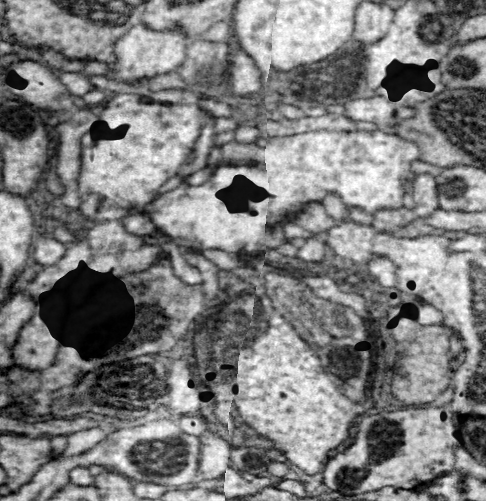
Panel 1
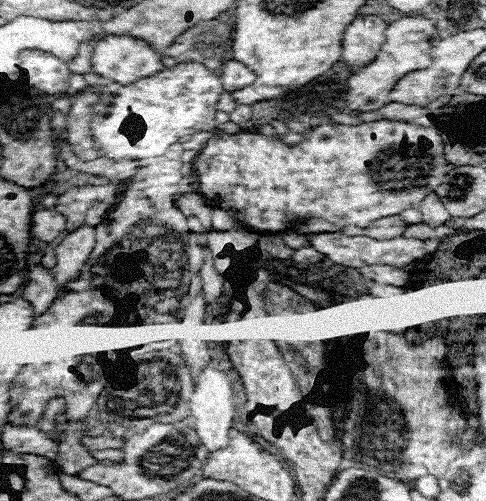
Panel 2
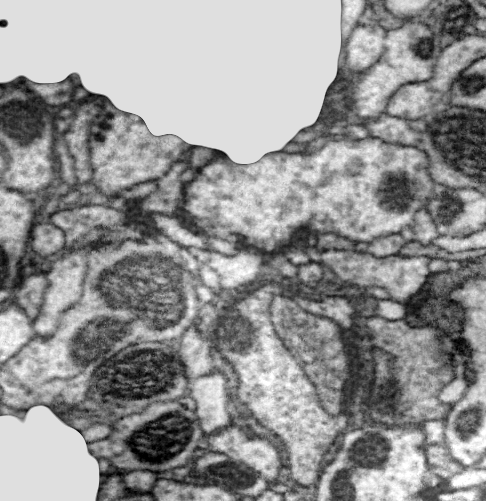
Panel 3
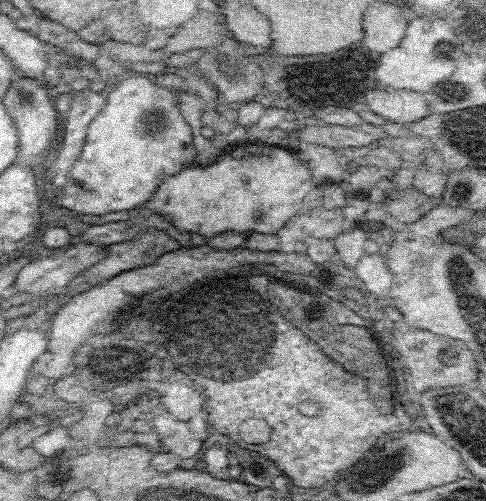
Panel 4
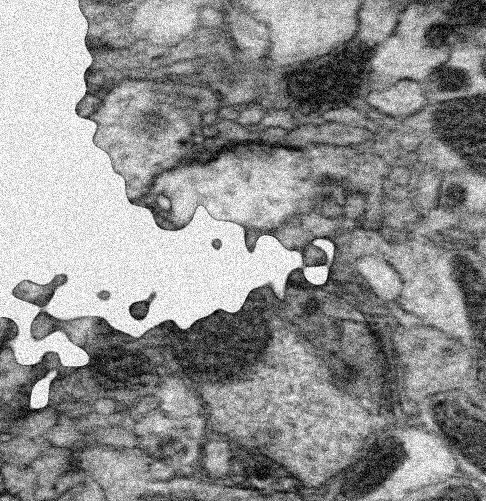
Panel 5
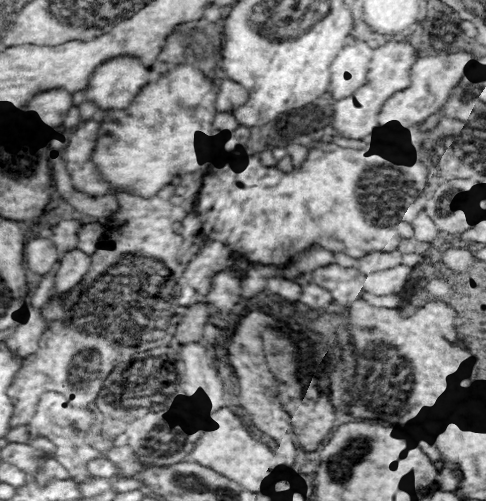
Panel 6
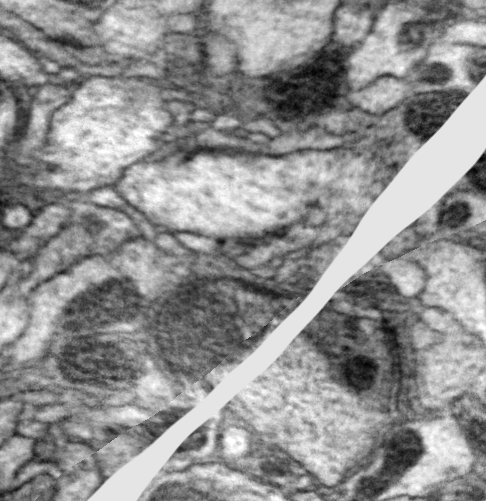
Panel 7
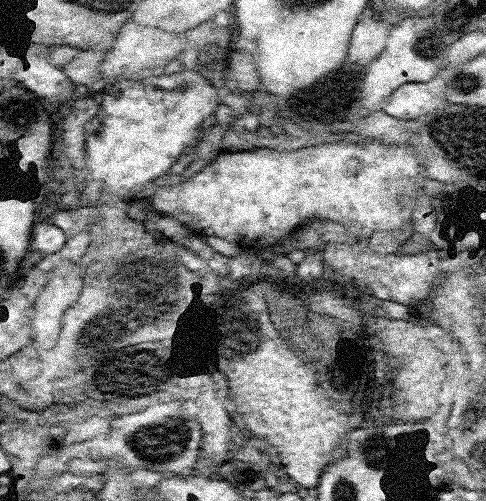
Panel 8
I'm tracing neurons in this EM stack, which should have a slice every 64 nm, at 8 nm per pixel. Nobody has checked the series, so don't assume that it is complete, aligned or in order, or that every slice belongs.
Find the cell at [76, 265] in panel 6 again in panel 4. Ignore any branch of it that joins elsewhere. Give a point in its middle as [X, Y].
[1, 387]

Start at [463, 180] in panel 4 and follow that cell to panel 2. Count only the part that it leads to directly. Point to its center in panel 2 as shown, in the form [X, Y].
[467, 190]

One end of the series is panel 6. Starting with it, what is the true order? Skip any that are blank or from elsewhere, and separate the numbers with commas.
6, 2, 3, 8, 1, 7, 5, 4

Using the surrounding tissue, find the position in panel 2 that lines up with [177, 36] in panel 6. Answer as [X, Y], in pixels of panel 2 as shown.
[185, 35]

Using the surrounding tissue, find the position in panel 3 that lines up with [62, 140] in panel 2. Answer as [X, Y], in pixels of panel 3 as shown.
[66, 154]

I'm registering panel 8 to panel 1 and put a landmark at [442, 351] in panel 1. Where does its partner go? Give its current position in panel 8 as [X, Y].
[441, 365]

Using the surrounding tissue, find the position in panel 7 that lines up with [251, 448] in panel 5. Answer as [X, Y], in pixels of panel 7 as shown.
[271, 444]

